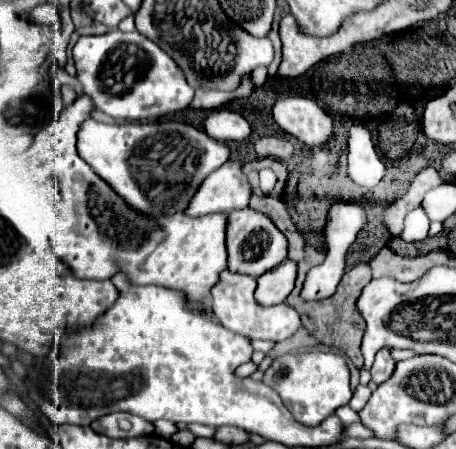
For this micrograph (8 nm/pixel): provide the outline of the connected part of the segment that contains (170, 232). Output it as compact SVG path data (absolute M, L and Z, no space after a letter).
M89 96L77 98L57 120L47 124L35 136L25 152L11 160L9 168L5 168L5 176L33 176L33 180L37 180L37 198L39 194L45 196L47 188L51 196L55 186L57 212L49 232L49 248L71 268L73 276L81 280L111 280L117 272L125 272L131 284L157 284L179 290L189 302L211 298L213 286L219 282L221 272L227 270L227 214L207 214L199 218L185 214L149 216L131 208L75 152L75 134L81 122L89 118L91 110L93 102Z

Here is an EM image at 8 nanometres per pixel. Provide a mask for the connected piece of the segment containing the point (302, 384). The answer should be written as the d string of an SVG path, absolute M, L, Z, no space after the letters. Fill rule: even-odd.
M309 352L309 354L283 354L263 374L263 384L273 388L293 418L301 424L321 424L327 416L335 414L339 406L345 406L353 392L349 388L349 368L343 356L333 352Z

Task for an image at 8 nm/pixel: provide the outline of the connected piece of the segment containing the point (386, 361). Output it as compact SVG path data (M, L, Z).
M381 348L379 358L375 358L370 370L373 382L375 384L385 382L385 378L389 378L393 374L393 364L395 364L395 360L389 356L389 348Z

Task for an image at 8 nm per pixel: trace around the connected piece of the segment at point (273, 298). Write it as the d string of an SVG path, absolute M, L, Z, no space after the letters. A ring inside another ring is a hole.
M293 260L281 262L277 268L265 272L257 278L255 300L259 306L275 306L287 300L293 290L297 276L297 264Z

